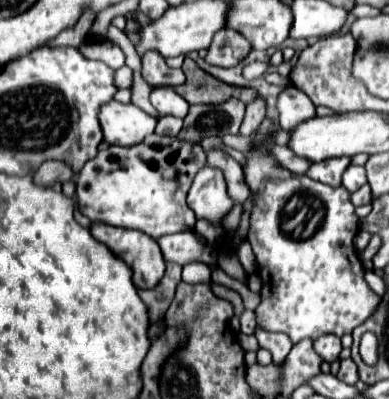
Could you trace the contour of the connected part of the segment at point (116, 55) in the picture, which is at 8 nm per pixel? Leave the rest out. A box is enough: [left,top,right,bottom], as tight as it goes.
[77,40,125,70]

